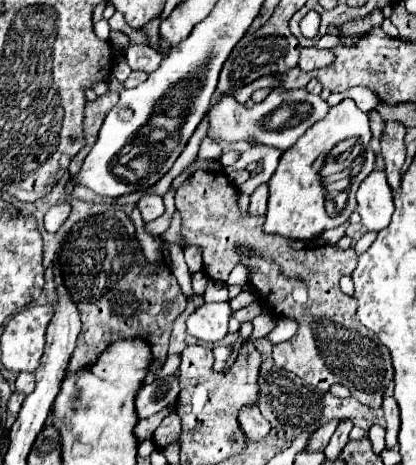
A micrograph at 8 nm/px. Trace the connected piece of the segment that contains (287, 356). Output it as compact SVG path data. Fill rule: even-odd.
M197 170L193 176L189 176L183 186L175 192L175 208L181 214L181 242L183 246L201 246L203 250L203 268L209 278L217 282L225 282L237 264L245 264L253 268L251 286L259 292L261 298L267 300L269 306L273 306L275 312L283 316L291 316L299 322L299 330L293 338L287 342L273 346L273 360L279 368L285 368L299 378L303 378L307 384L317 386L319 390L329 390L331 384L343 384L351 390L353 398L357 398L361 404L371 408L381 408L381 400L385 394L387 384L391 382L393 366L391 356L385 344L379 344L379 338L373 332L367 332L367 328L357 318L357 300L353 296L345 296L339 290L339 278L345 274L351 274L357 266L357 254L355 250L337 250L337 246L317 246L315 248L301 248L293 250L289 248L289 240L273 234L263 234L263 216L241 216L237 208L237 188L235 184L219 172L207 172ZM291 278L303 278L307 284L307 300L297 302L293 296L293 282Z

